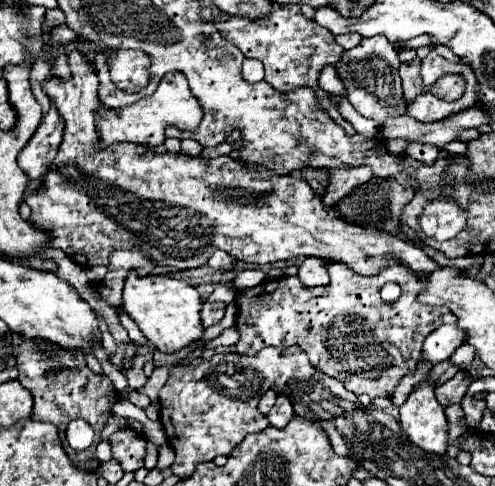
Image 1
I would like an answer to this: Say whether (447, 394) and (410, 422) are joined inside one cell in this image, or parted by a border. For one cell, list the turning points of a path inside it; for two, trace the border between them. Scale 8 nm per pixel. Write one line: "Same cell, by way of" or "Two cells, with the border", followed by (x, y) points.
Two cells, with the border (436, 385), (435, 394), (437, 400), (439, 401), (439, 404), (441, 404), (441, 406), (444, 409)

